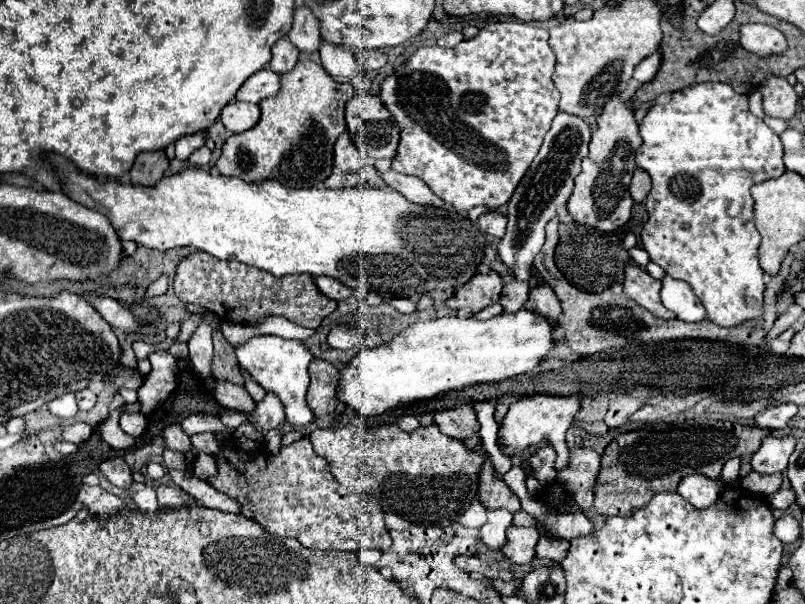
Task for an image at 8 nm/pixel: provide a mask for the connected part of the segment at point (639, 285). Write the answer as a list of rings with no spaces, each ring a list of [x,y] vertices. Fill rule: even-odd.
[[[630,263],[626,267],[624,293],[630,299],[634,299],[638,305],[642,305],[644,309],[648,309],[654,317],[660,317],[660,319],[676,319],[676,315],[672,315],[672,311],[668,311],[668,309],[662,307],[660,289],[662,289],[662,283],[656,281],[656,279],[652,279],[636,263]]]

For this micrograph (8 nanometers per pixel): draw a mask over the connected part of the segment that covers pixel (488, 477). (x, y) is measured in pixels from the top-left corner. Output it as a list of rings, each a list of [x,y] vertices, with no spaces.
[[[490,457],[484,459],[478,473],[478,499],[486,509],[508,509],[510,513],[520,509],[520,499],[510,491],[504,479],[496,475]]]

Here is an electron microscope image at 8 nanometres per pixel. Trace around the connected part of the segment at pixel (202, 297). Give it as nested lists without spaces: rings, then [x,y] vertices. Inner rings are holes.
[[[196,251],[196,253],[180,259],[180,263],[176,267],[176,275],[174,275],[174,293],[178,295],[178,299],[182,299],[184,303],[200,305],[200,307],[208,309],[210,313],[214,313],[220,321],[228,321],[228,323],[258,323],[264,317],[280,315],[280,317],[290,319],[296,325],[316,329],[316,327],[320,327],[322,319],[336,309],[336,301],[328,299],[326,295],[320,295],[320,291],[316,291],[316,289],[318,287],[314,285],[312,275],[300,273],[300,275],[292,275],[288,279],[274,277],[274,275],[268,275],[268,271],[260,271],[256,267],[248,267],[248,265],[236,263],[236,261],[222,261],[204,251]]]

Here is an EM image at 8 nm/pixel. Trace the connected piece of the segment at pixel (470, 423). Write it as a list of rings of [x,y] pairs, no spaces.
[[[458,405],[448,411],[438,411],[434,413],[434,421],[444,435],[460,439],[468,447],[480,445],[480,423],[472,405]]]

